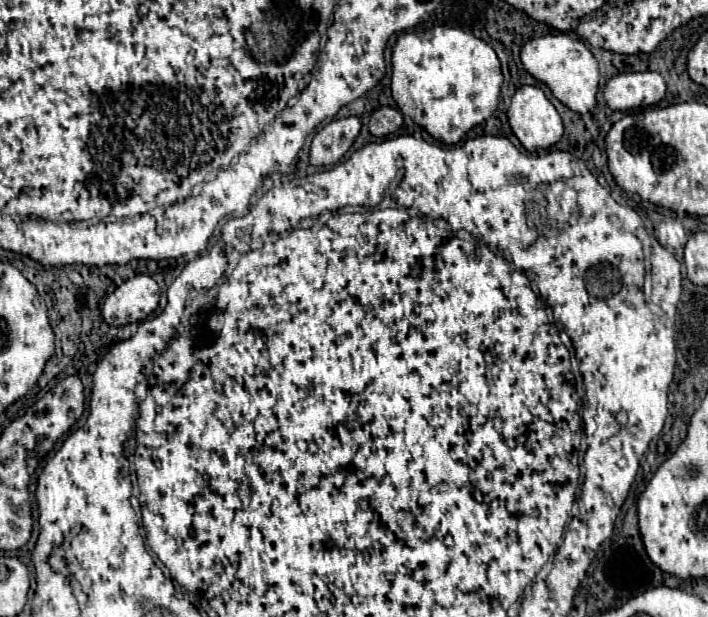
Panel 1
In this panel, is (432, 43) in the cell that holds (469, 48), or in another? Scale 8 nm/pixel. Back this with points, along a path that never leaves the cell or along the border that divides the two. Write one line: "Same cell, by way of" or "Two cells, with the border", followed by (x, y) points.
Same cell, by way of (452, 55)

